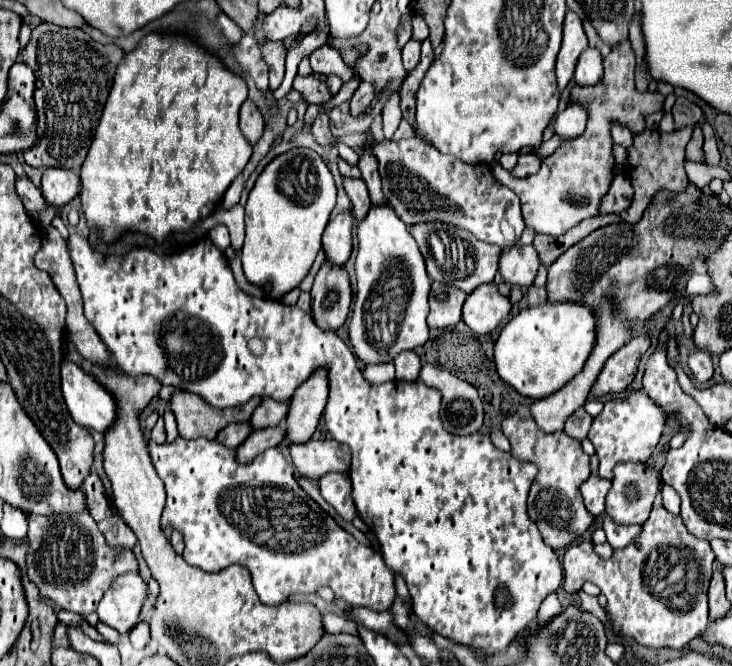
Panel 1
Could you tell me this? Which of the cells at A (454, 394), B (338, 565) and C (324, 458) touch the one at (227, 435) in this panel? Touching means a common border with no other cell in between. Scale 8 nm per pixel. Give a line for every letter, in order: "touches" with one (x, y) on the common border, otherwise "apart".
A: apart
B: touches (223, 444)
C: apart

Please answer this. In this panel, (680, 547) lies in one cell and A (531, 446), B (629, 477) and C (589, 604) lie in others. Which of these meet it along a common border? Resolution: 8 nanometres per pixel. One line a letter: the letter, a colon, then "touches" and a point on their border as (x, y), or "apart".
A: touches (573, 542)
B: touches (647, 518)
C: touches (605, 616)

